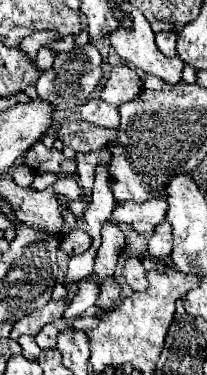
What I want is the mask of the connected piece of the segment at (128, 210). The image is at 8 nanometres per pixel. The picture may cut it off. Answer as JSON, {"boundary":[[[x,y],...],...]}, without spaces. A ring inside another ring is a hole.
{"boundary":[[[154,186],[146,188],[150,198],[144,202],[116,202],[112,212],[112,222],[124,222],[142,236],[152,236],[156,224],[164,222],[164,212],[168,210],[166,200]]]}

